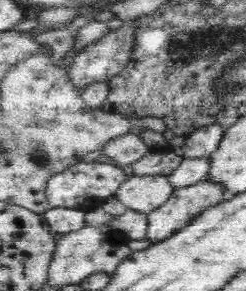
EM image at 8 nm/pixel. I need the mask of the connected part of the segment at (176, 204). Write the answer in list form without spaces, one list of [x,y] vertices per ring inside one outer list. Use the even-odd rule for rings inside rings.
[[[206,179],[175,189],[166,204],[148,213],[147,240],[151,244],[162,242],[174,232],[187,227],[195,216],[229,197],[222,187]]]

